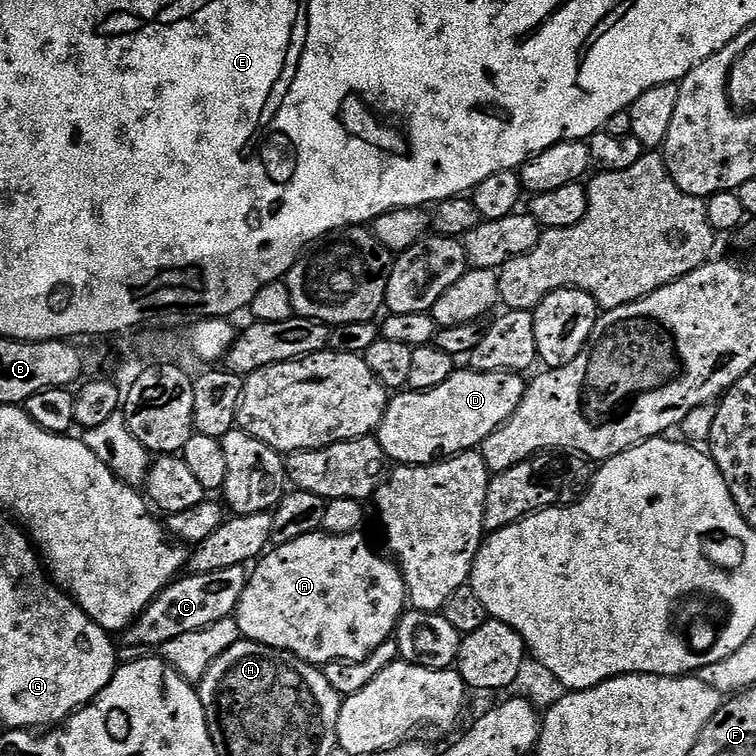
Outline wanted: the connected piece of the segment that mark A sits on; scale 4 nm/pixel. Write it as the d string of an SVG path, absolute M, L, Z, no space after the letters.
M321 530L265 551L255 561L248 585L242 590L242 598L234 613L241 637L289 652L299 660L317 666L335 660L361 660L378 650L382 642L393 639L400 618L406 611L408 588L404 585L404 575L399 567L387 555L379 556L363 534L359 530L333 536Z

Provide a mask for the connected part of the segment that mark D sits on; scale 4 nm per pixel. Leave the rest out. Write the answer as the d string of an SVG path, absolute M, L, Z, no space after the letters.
M457 370L442 386L434 386L434 390L414 392L401 391L393 395L388 401L388 408L378 429L378 439L382 450L388 455L389 461L400 466L415 466L431 464L445 454L459 454L479 449L500 424L518 410L524 397L526 387L525 377L519 372L474 372L471 370Z

